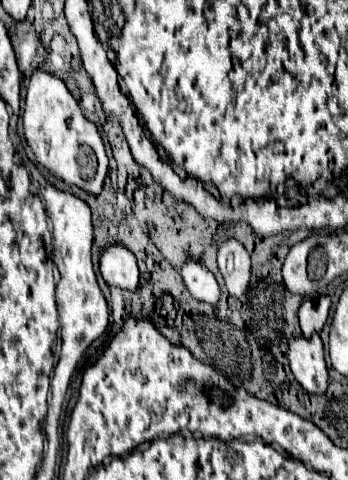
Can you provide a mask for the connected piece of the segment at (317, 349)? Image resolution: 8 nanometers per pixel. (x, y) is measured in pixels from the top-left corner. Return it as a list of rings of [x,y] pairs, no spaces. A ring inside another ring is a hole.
[[[312,335],[310,339],[292,337],[288,341],[286,351],[290,369],[296,377],[296,381],[308,391],[308,393],[324,393],[328,387],[328,369],[324,361],[324,349],[320,335]]]

